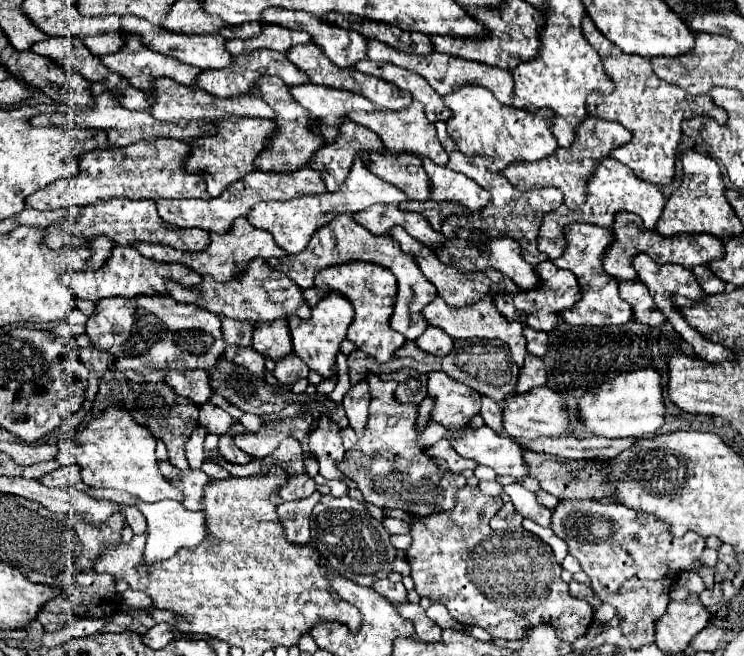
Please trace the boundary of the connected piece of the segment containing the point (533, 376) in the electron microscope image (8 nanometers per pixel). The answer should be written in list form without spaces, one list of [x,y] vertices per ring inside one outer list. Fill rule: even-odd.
[[[527,355],[523,371],[519,375],[519,383],[517,383],[517,393],[529,393],[535,387],[541,387],[547,383],[547,371],[545,365],[539,357],[535,355]]]

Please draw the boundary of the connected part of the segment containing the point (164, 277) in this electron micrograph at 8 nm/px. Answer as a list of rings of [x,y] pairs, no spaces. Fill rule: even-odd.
[[[115,247],[111,261],[107,261],[107,267],[103,267],[99,271],[87,271],[87,273],[77,273],[77,271],[67,273],[67,275],[63,275],[63,281],[75,291],[75,295],[79,299],[89,299],[95,303],[105,297],[133,299],[139,295],[169,295],[169,291],[165,289],[167,281],[177,281],[177,283],[183,283],[185,287],[195,287],[203,279],[199,275],[195,275],[193,271],[187,271],[187,267],[179,267],[177,263],[171,263],[171,267],[167,267],[167,263],[155,263],[155,261],[143,257],[133,247]]]

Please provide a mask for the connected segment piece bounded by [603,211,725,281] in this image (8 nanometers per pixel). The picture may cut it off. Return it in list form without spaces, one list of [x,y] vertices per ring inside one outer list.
[[[619,213],[615,215],[615,247],[611,247],[611,251],[607,251],[607,255],[603,257],[603,269],[623,281],[637,281],[637,271],[633,269],[633,257],[639,253],[647,253],[653,261],[657,263],[675,263],[675,265],[683,265],[687,269],[697,267],[697,265],[709,265],[715,259],[721,259],[725,255],[725,247],[721,239],[715,239],[713,235],[677,235],[677,237],[663,237],[657,231],[645,229],[643,221],[639,219],[639,215],[635,213]]]

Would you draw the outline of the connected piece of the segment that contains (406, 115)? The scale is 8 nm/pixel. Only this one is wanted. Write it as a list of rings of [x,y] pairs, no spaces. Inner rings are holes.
[[[413,103],[407,111],[373,111],[373,113],[355,111],[355,115],[347,115],[347,119],[377,133],[379,139],[383,141],[385,149],[395,155],[409,153],[419,159],[431,159],[437,165],[447,165],[447,161],[449,161],[449,155],[445,153],[445,149],[441,147],[441,143],[435,135],[435,125],[425,117],[425,111],[419,103]]]

